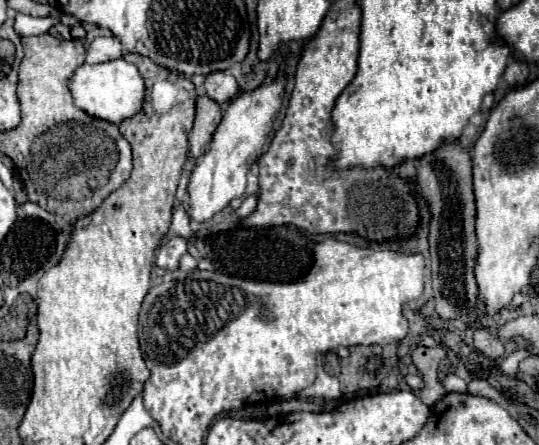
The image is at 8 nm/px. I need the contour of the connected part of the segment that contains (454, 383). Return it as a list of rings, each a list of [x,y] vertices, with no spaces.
[[[448,373],[448,375],[444,377],[444,387],[446,387],[448,393],[464,393],[464,391],[466,391],[466,381],[460,379],[460,377],[454,375],[454,373]]]

